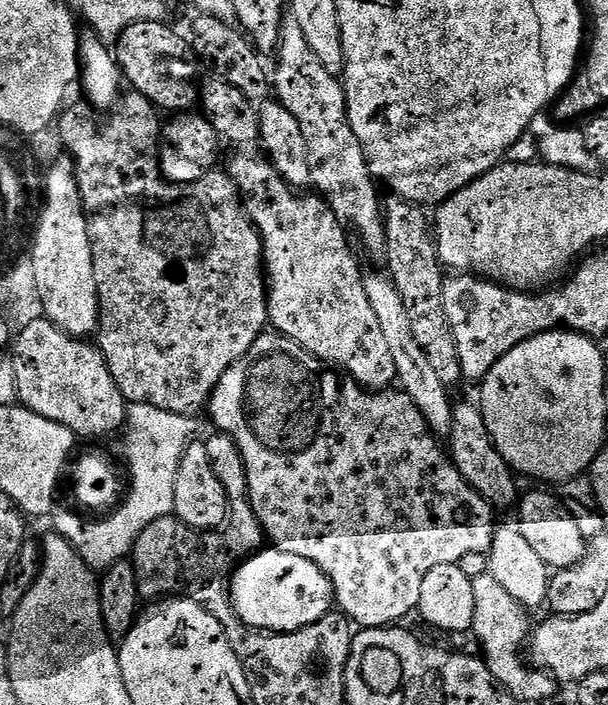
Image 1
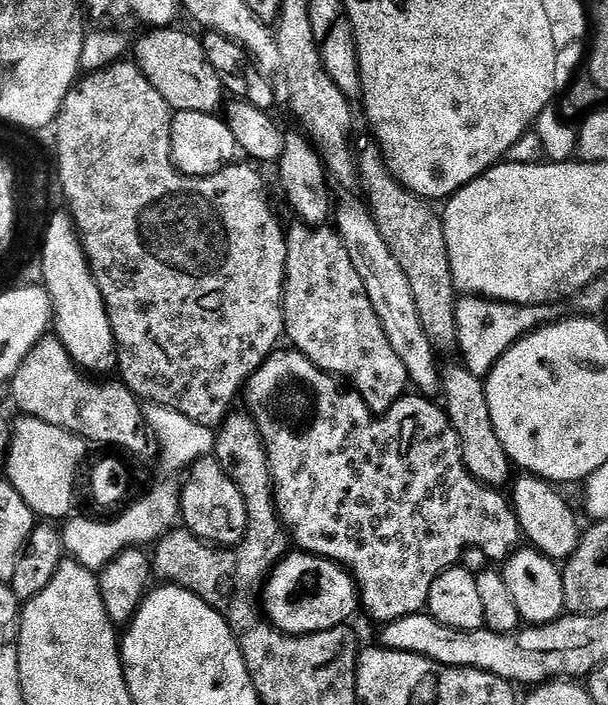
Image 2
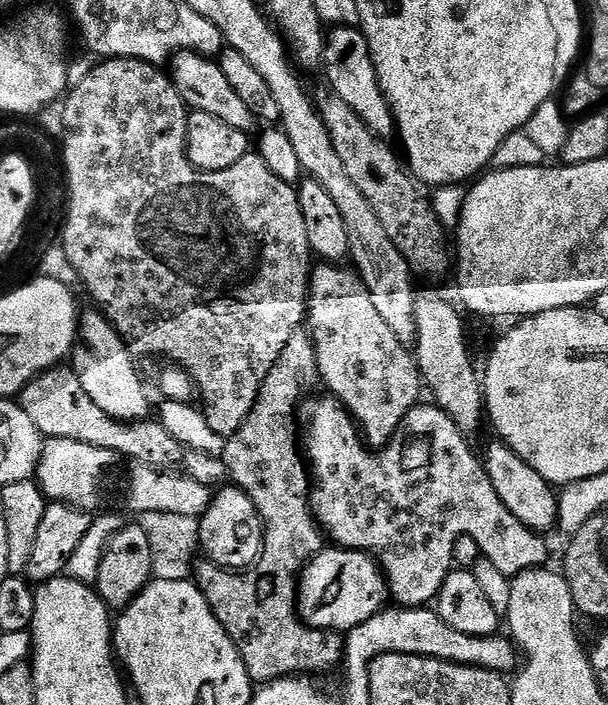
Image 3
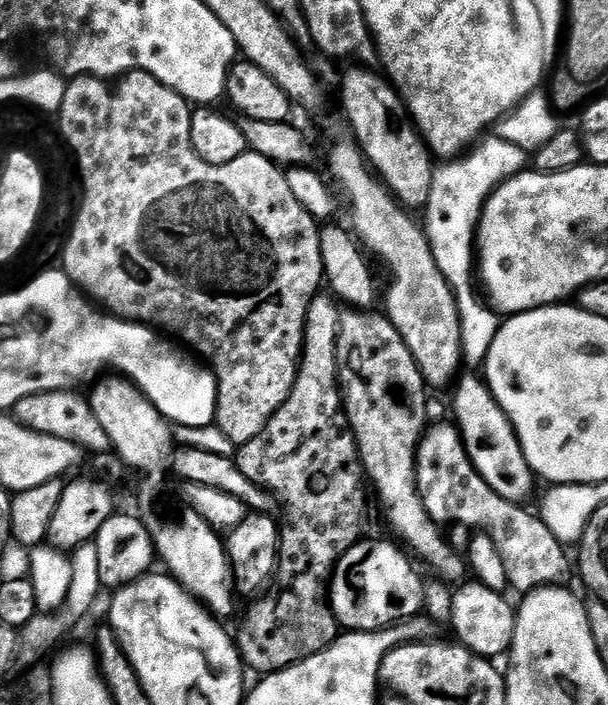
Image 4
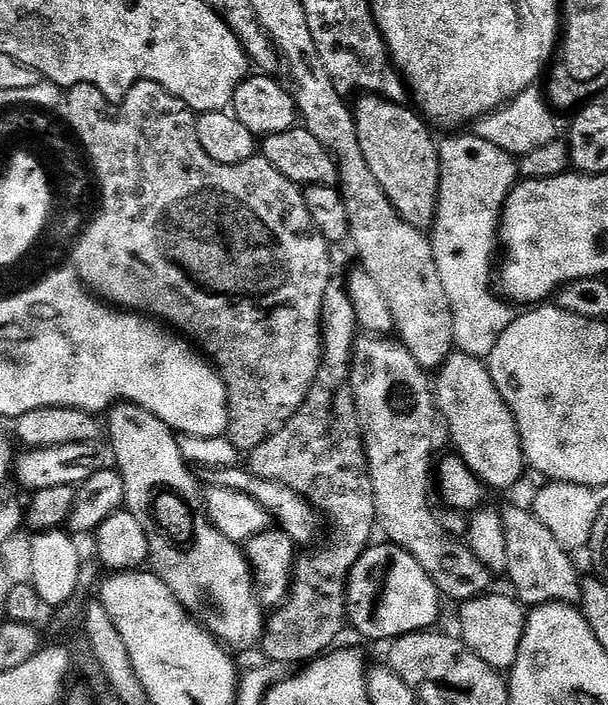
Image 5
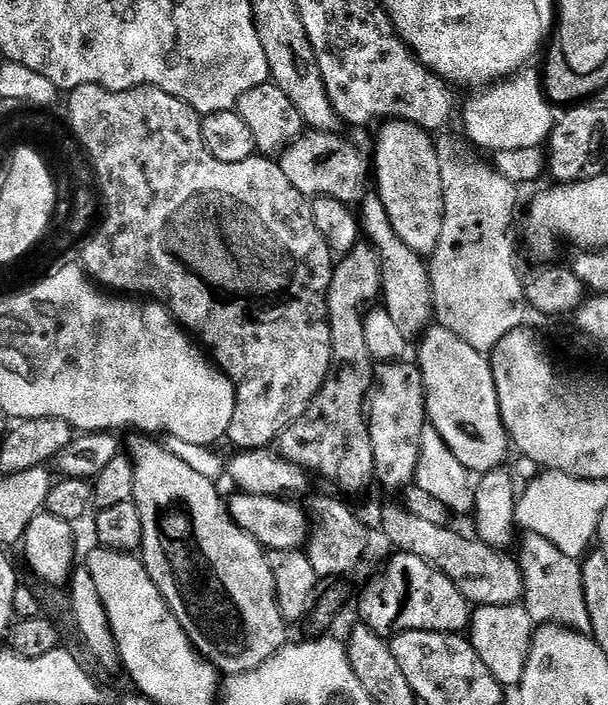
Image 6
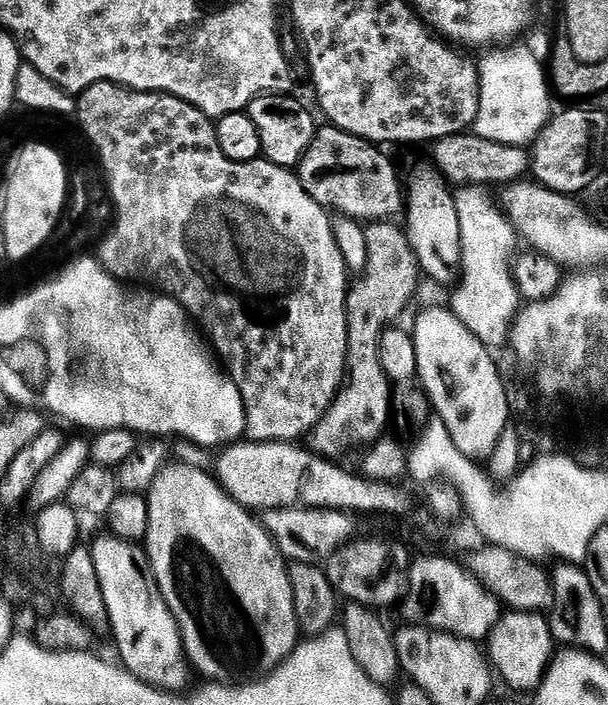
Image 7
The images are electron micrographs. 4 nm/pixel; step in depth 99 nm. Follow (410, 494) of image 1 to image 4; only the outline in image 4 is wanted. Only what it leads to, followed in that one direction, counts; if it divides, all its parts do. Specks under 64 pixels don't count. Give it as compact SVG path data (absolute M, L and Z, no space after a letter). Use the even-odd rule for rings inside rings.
M455 423L436 424L432 429L429 427L427 431L421 435L419 443L416 446L416 489L420 494L422 506L433 523L439 526L465 524L468 528L475 530L477 533L484 533L489 536L491 542L494 542L494 546L497 547L498 554L501 555L503 565L506 566L506 578L508 579L509 585L511 585L513 589L516 587L517 590L520 591L520 594L527 594L531 592L533 588L556 586L563 581L560 579L568 572L568 556L564 553L567 552L565 545L561 544L558 538L554 538L554 534L550 534L550 530L544 525L544 522L540 519L539 515L532 513L531 516L526 510L527 507L502 499L502 497L500 497L500 495L484 481L482 474L478 474L478 470L472 465L472 460L468 456L467 450L464 449L464 439L460 437L460 429Z

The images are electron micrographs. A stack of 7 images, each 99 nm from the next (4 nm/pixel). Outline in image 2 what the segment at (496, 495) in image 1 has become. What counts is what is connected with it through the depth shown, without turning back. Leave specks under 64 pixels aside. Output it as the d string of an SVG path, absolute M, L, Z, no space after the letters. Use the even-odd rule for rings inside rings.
M455 363L441 371L440 392L442 397L444 396L442 407L448 413L448 421L454 426L460 439L464 465L470 470L472 477L479 480L481 484L507 485L513 475L514 465L509 460L498 434L494 430L494 422L490 418L490 406L484 389L485 381L479 376L470 374L470 370L464 367L463 363Z

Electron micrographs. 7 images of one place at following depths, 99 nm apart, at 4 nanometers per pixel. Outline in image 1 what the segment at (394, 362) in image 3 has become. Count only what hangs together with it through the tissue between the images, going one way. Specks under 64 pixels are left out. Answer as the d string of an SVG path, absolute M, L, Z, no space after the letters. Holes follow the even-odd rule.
M252 150L237 152L240 153L226 165L226 171L240 192L244 212L260 231L271 327L281 336L297 340L307 352L313 352L320 360L327 360L329 364L343 370L365 389L391 389L398 380L394 358L382 334L378 317L370 306L370 298L366 296L364 272L348 245L345 225L333 214L327 200L316 194L304 196L308 194L293 188L267 155L255 156Z

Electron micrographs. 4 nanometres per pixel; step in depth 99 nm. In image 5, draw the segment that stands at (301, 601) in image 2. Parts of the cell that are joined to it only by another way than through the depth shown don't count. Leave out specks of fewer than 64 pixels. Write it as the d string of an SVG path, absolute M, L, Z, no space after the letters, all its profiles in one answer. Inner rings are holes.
M391 542L373 543L354 562L348 575L346 620L368 640L391 642L411 632L433 627L440 616L442 597L436 584L422 566L406 550Z

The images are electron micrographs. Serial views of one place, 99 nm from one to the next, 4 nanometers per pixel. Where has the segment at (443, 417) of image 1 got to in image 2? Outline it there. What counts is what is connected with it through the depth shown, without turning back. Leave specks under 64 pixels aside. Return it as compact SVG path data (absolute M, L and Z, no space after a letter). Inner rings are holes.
M359 195L356 196L344 196L341 200L339 197L335 201L335 231L339 232L346 246L346 254L350 254L354 270L358 270L358 278L362 278L362 286L366 286L370 306L374 306L374 314L378 314L378 322L382 322L382 330L386 330L386 338L394 354L398 354L398 358L402 358L402 366L406 366L411 387L417 393L429 398L435 397L440 392L442 371L440 366L436 366L438 349L426 330L422 330L418 306L414 306L414 290L410 290L410 282L402 266L398 266L398 258L394 258L390 246L386 246L386 238L378 234L378 226L367 203Z

